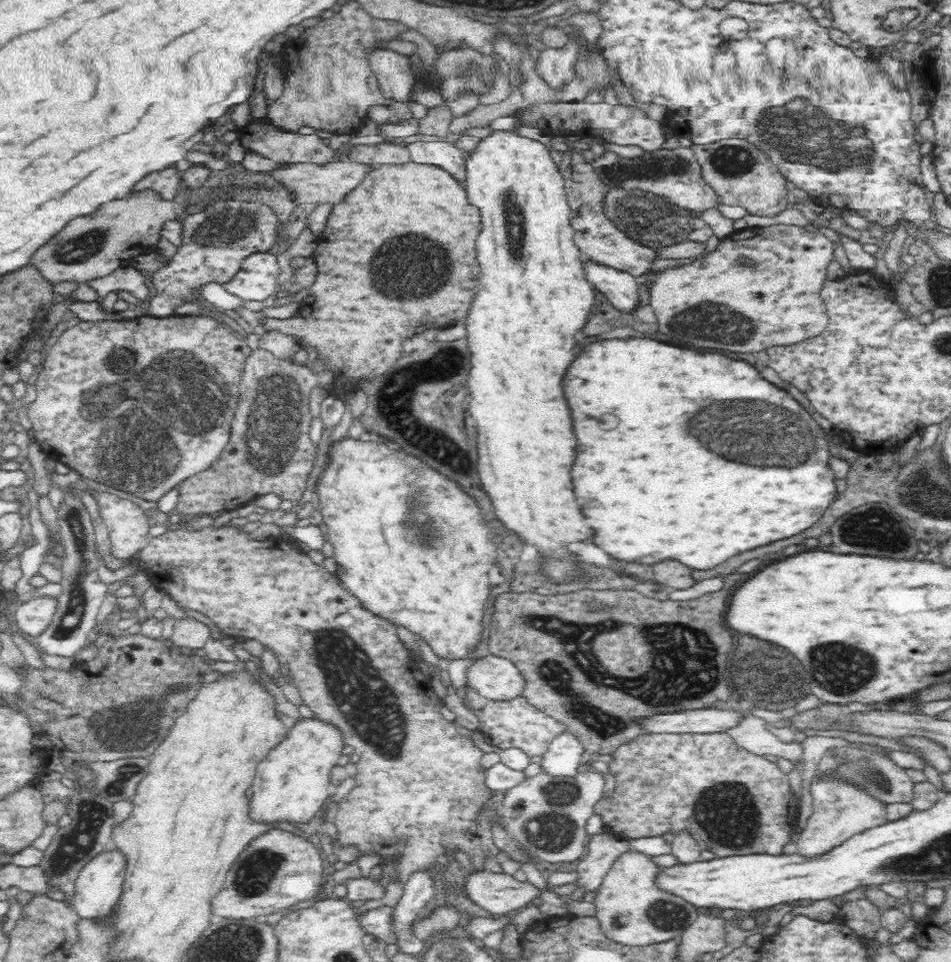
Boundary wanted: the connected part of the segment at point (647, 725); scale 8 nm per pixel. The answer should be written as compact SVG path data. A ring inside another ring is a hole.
M710 707L649 716L641 725L648 733L711 734L727 732L743 718L742 714L733 708L720 710Z

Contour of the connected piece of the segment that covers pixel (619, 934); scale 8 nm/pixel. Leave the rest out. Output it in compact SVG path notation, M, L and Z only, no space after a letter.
M633 850L631 852L622 852L614 862L602 885L596 890L596 896L593 903L596 905L595 917L599 920L602 932L610 939L620 944L628 946L646 946L654 942L664 942L664 940L680 939L681 934L696 920L696 914L702 910L686 900L679 898L675 894L660 888L660 874L666 868L658 866L652 862L651 856Z

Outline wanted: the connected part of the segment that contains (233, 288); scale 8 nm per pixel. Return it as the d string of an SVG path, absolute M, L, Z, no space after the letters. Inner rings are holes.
M269 252L252 254L223 288L245 301L271 301L277 291L279 273L277 255Z

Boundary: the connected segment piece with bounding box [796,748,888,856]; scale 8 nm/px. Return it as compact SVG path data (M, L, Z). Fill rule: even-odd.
M838 748L826 750L826 754L822 756L816 776L810 784L810 794L814 801L812 802L812 816L806 822L806 828L799 834L796 842L798 854L820 856L820 854L840 846L851 836L887 823L888 804L860 788L859 784L840 777L839 768L848 762L850 762L848 757L840 755Z

